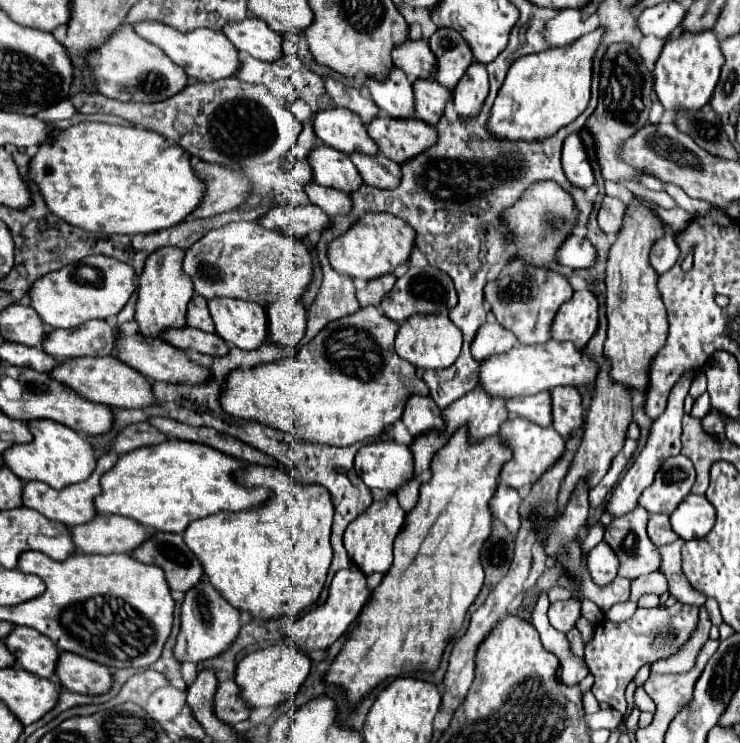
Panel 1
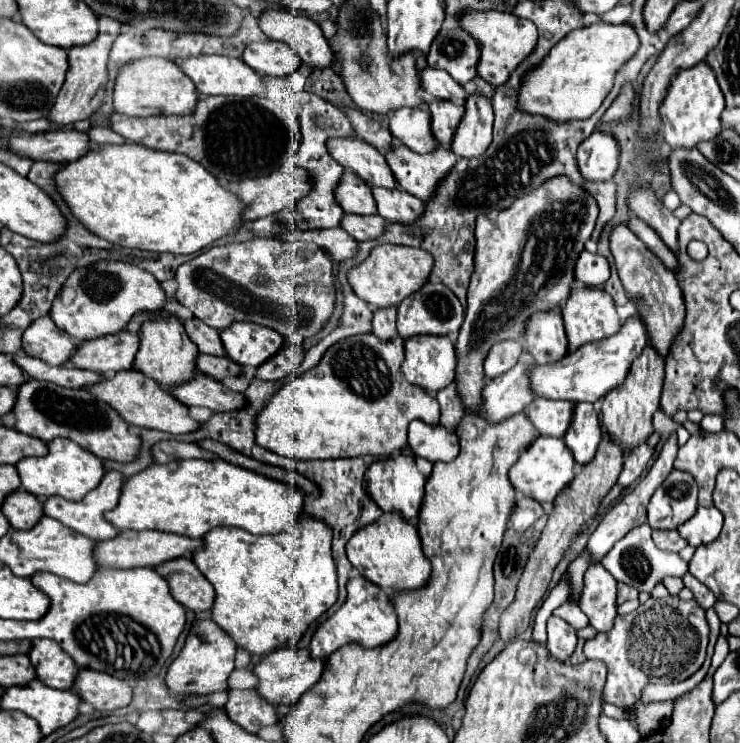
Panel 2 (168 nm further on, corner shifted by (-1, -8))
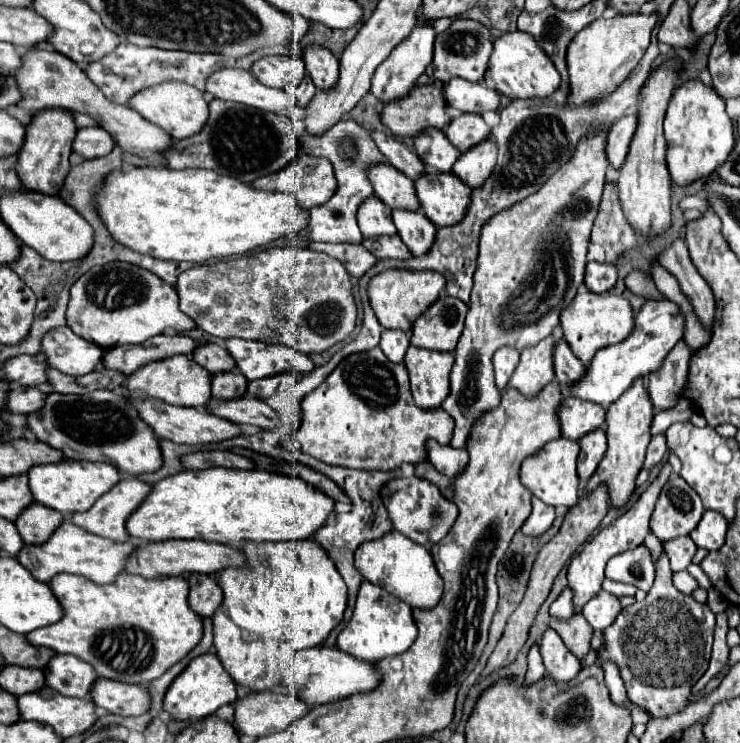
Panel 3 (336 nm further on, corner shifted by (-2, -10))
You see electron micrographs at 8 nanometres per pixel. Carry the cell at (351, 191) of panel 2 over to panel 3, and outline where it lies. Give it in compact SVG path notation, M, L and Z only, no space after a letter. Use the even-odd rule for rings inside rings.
M370 196L362 202L362 206L356 212L358 226L364 234L364 238L374 238L380 234L394 234L396 226L390 218L390 208L376 196Z

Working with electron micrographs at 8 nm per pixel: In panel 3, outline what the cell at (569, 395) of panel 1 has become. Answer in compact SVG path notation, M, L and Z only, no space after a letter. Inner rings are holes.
M596 428L596 430L588 432L582 440L578 440L578 444L580 444L578 476L584 486L588 482L588 478L594 474L594 470L598 468L604 452L606 452L606 434L602 428Z

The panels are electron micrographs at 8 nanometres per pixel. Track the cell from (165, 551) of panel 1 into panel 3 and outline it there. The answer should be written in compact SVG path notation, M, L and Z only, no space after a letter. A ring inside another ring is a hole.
M182 574L182 578L190 584L188 606L198 616L212 616L222 602L222 590L216 580L208 574Z

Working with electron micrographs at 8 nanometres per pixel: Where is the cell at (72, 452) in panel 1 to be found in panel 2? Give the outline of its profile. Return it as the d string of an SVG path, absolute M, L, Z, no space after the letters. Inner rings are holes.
M55 438L53 442L49 442L47 456L23 458L17 464L17 470L19 470L19 478L21 478L23 488L27 492L31 492L33 496L41 496L41 498L61 496L61 498L73 500L73 502L85 498L85 494L91 492L93 488L97 488L105 476L105 466L97 456L93 456L89 450L85 450L65 438L61 438L61 440Z

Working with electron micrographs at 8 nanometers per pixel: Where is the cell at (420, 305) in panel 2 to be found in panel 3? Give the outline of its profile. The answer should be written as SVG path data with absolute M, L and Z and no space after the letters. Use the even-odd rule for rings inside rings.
M440 294L440 298L426 308L426 314L414 320L410 342L430 350L452 352L462 334L466 312L468 306L464 306L462 300Z

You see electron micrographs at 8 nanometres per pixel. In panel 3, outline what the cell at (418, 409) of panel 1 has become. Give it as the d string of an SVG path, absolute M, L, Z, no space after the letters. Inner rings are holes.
M428 440L428 460L438 472L448 478L456 478L468 464L468 452L464 448L452 448L450 444L442 446L436 440Z

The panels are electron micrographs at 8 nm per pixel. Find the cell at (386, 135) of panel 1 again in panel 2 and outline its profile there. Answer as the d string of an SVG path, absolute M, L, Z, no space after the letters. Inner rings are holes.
M399 144L393 146L391 152L385 154L385 158L399 186L405 192L417 196L421 202L429 202L433 198L433 192L437 192L437 184L445 180L445 176L457 162L457 156L443 146L439 146L431 154L421 156Z

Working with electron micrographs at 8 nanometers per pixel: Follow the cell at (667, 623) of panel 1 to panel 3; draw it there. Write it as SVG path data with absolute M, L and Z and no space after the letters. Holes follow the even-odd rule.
M662 556L662 560L656 566L656 582L648 596L642 602L634 602L632 606L622 608L614 624L610 624L604 630L604 644L598 650L598 658L612 660L618 666L620 676L626 684L628 698L634 704L646 708L654 718L660 718L684 710L686 700L690 696L690 688L708 668L712 634L714 634L712 610L706 604L698 604L692 596L686 596L672 586L672 570L668 566L668 558Z

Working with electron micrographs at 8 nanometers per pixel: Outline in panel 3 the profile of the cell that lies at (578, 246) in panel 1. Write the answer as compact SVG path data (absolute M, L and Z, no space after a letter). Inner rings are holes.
M588 262L586 264L586 274L584 274L584 284L590 292L602 294L610 290L616 284L618 272L612 264L600 264L600 262Z

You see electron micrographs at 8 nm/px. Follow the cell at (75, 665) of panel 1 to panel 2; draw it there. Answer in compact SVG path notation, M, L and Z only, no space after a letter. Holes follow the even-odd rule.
M81 670L75 680L79 696L93 704L97 710L117 710L131 702L131 686L121 680L113 678L105 672L93 672L93 670Z

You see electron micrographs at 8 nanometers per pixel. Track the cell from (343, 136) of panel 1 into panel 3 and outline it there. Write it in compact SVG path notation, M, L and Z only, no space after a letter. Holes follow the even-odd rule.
M378 162L378 166L370 164L366 168L366 176L372 182L374 194L390 208L404 208L404 210L420 208L414 182L406 178L400 170L394 170L394 166L386 162Z

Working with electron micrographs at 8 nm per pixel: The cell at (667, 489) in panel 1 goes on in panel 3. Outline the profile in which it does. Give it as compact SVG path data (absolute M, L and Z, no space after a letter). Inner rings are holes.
M672 474L660 492L650 528L664 542L690 534L690 530L700 522L702 514L704 506L696 490L692 490L684 478Z

